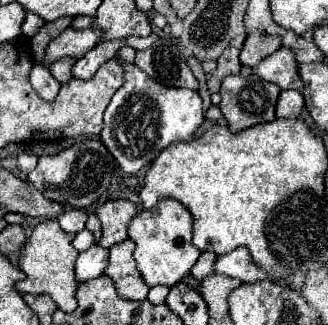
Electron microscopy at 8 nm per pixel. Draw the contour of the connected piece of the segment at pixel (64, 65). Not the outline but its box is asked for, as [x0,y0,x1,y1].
[48,57,76,83]

